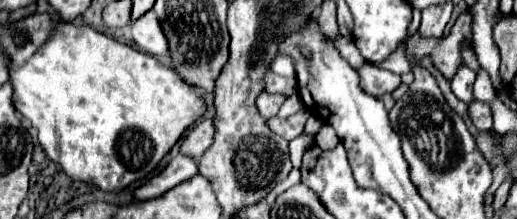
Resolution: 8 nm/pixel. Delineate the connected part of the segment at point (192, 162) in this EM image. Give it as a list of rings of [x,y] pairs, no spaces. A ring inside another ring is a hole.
[[[178,155],[168,163],[168,167],[162,173],[158,173],[146,185],[136,189],[134,197],[138,197],[140,201],[150,201],[150,199],[162,197],[166,191],[174,189],[182,181],[188,181],[196,173],[198,173],[198,161],[192,157],[186,157],[186,155]]]

